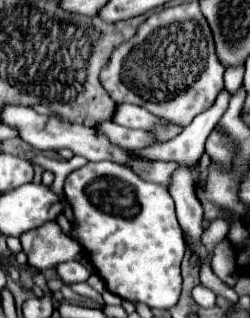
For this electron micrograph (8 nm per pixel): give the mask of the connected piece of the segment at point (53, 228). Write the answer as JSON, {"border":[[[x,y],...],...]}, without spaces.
{"border":[[[46,223],[44,227],[26,231],[20,235],[24,253],[28,255],[28,265],[38,271],[54,269],[58,263],[82,259],[84,249],[78,241],[66,237],[58,223]]]}

